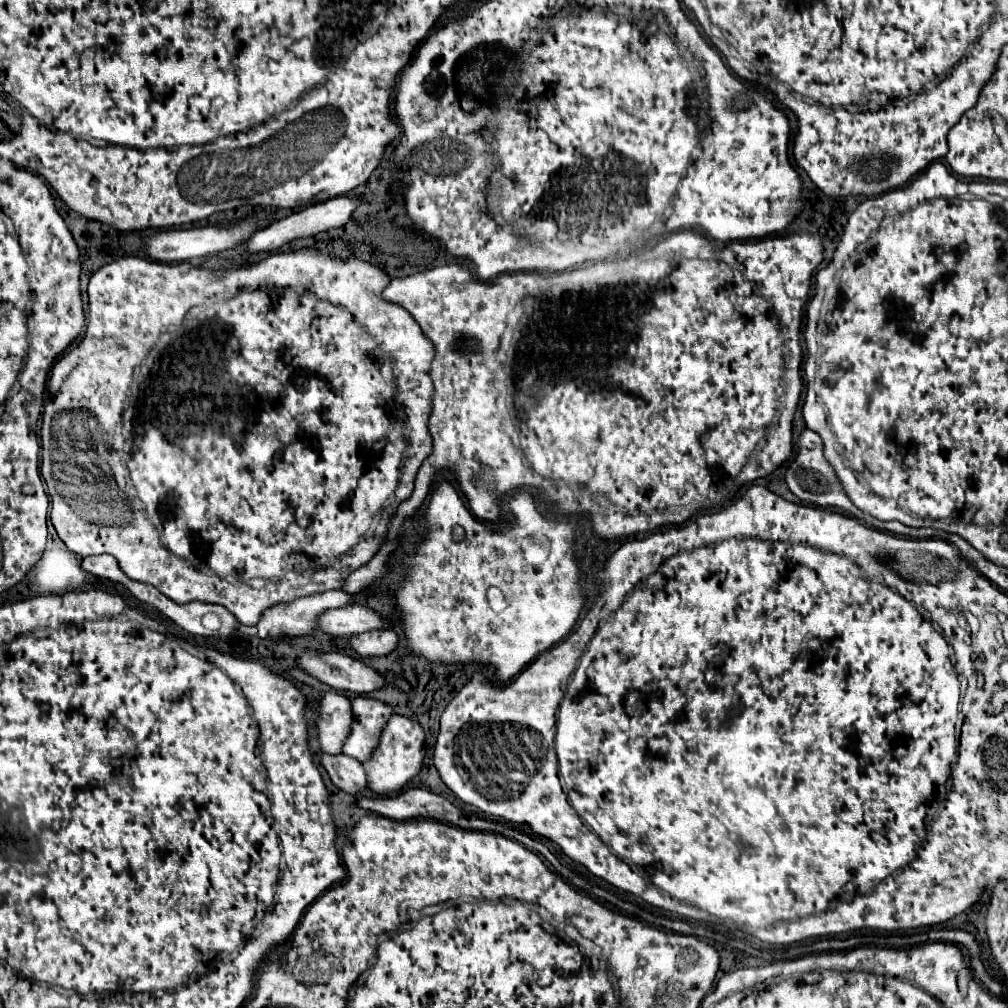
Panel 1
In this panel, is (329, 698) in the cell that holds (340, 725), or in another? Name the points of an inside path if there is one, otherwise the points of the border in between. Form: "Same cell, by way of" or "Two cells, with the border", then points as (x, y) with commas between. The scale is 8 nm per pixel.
Same cell, by way of (342, 709)

